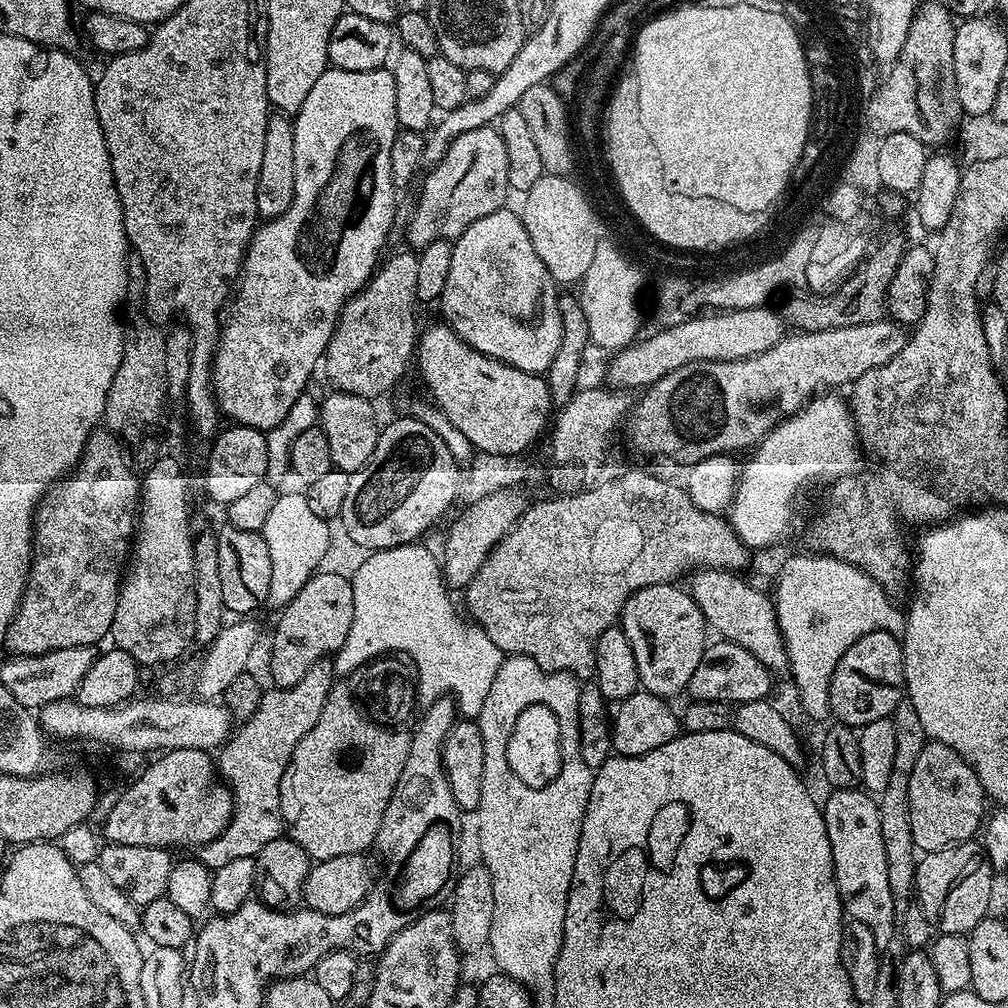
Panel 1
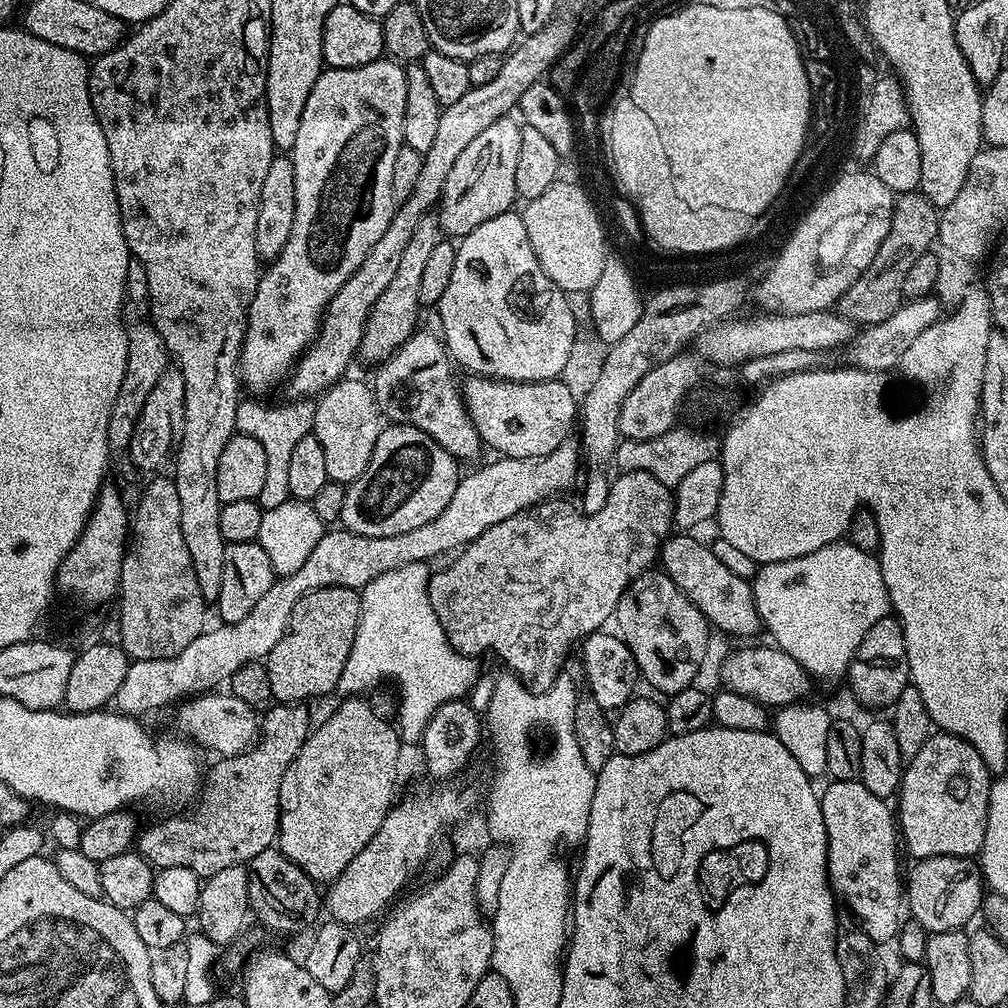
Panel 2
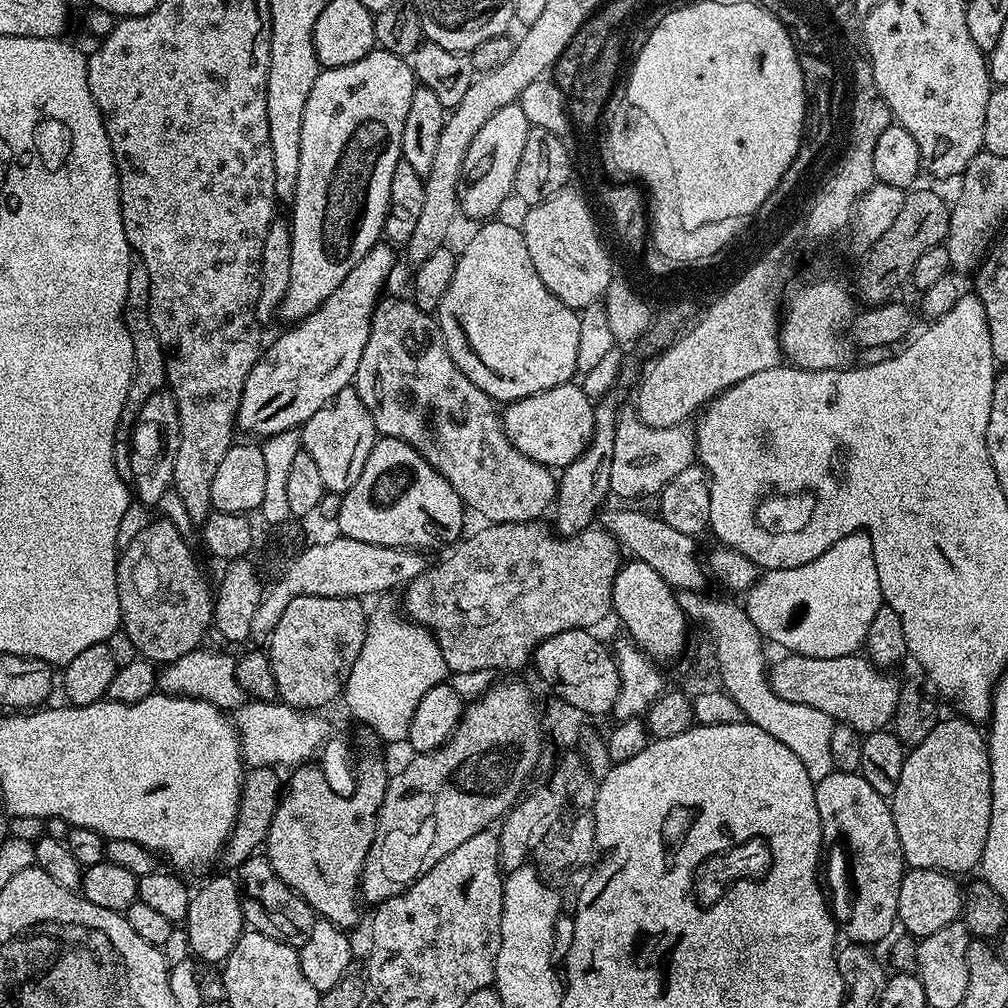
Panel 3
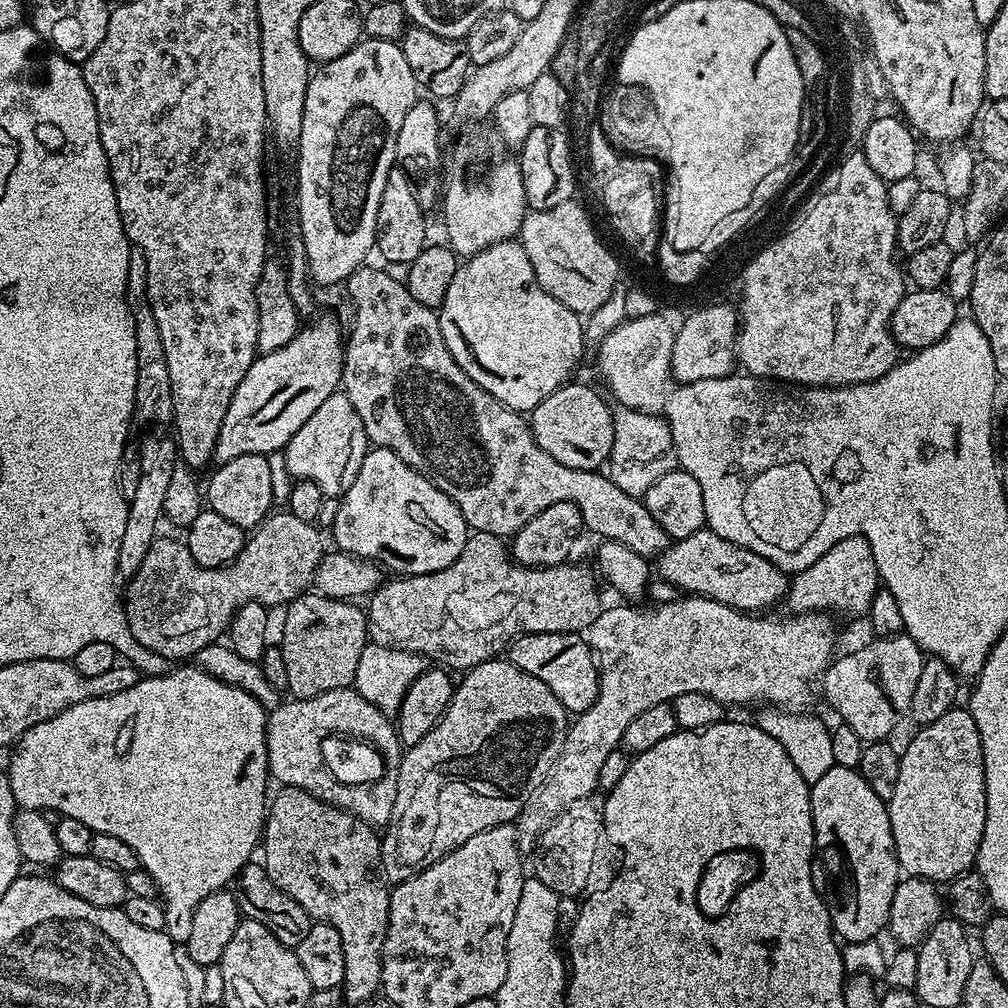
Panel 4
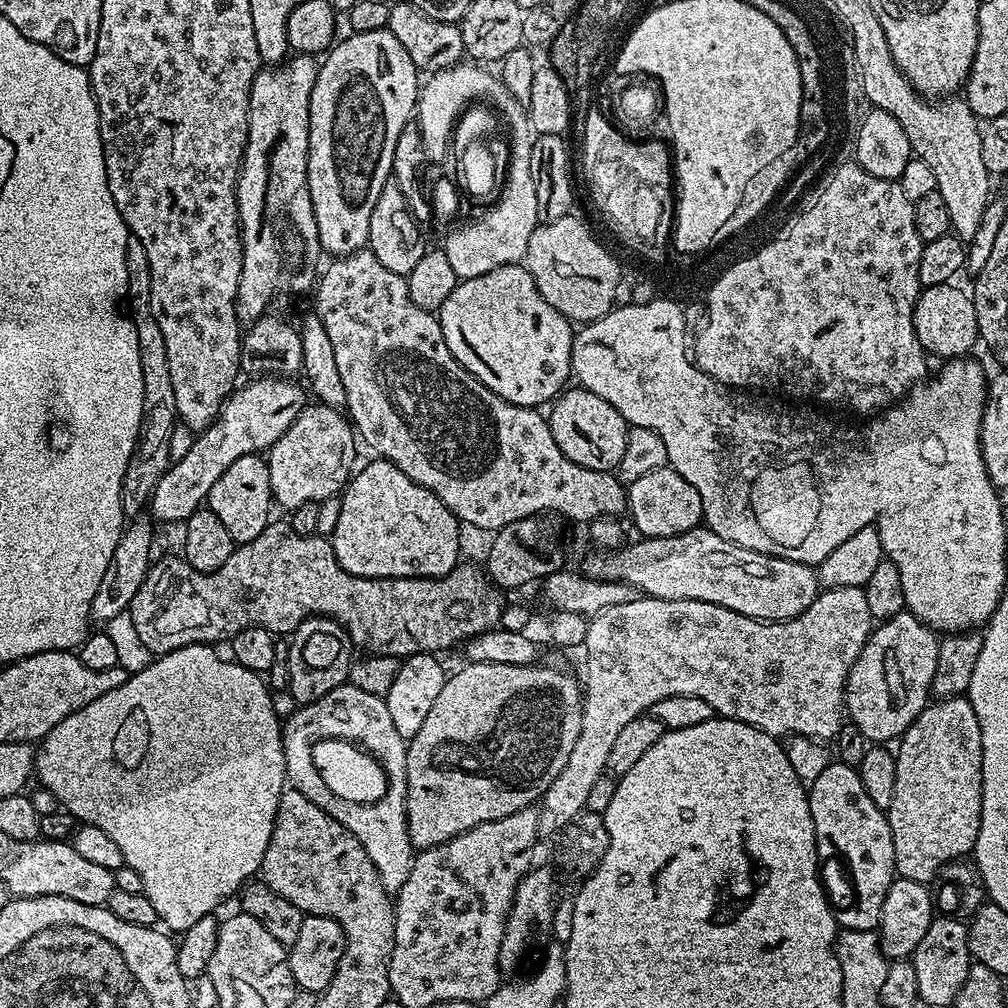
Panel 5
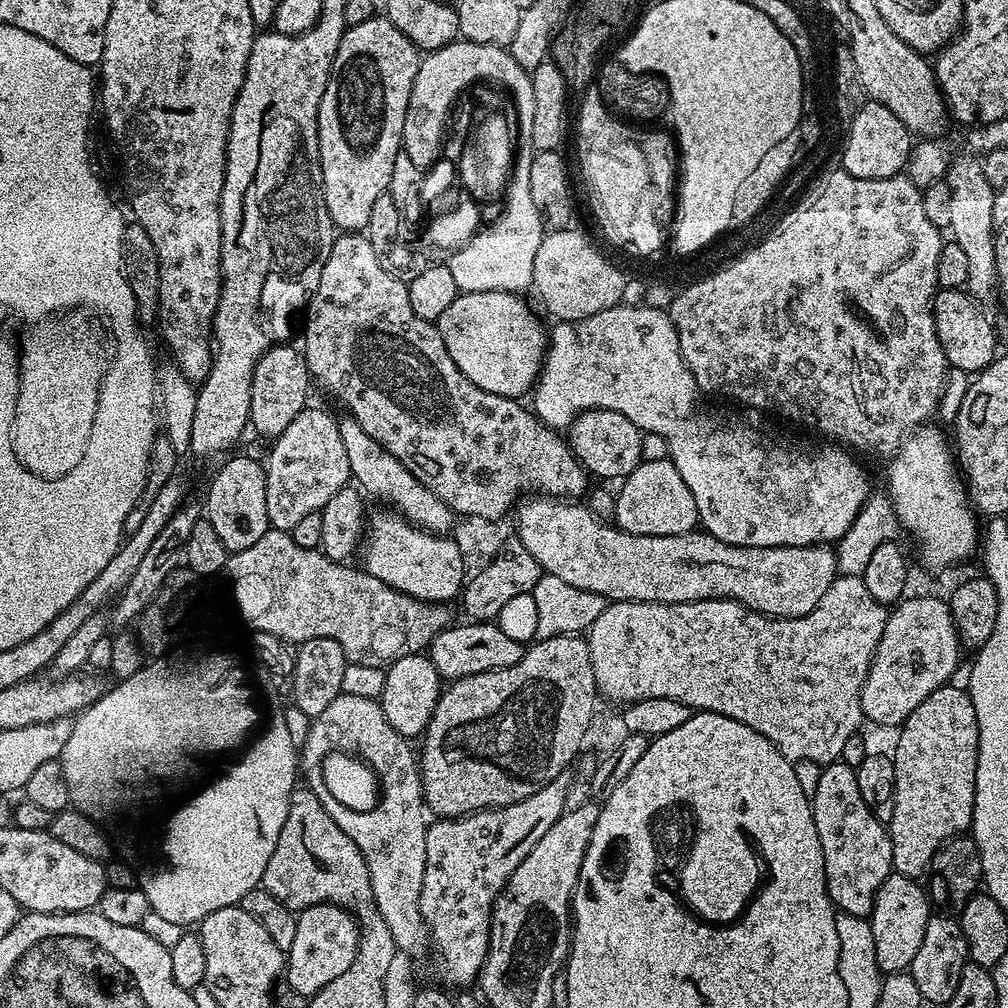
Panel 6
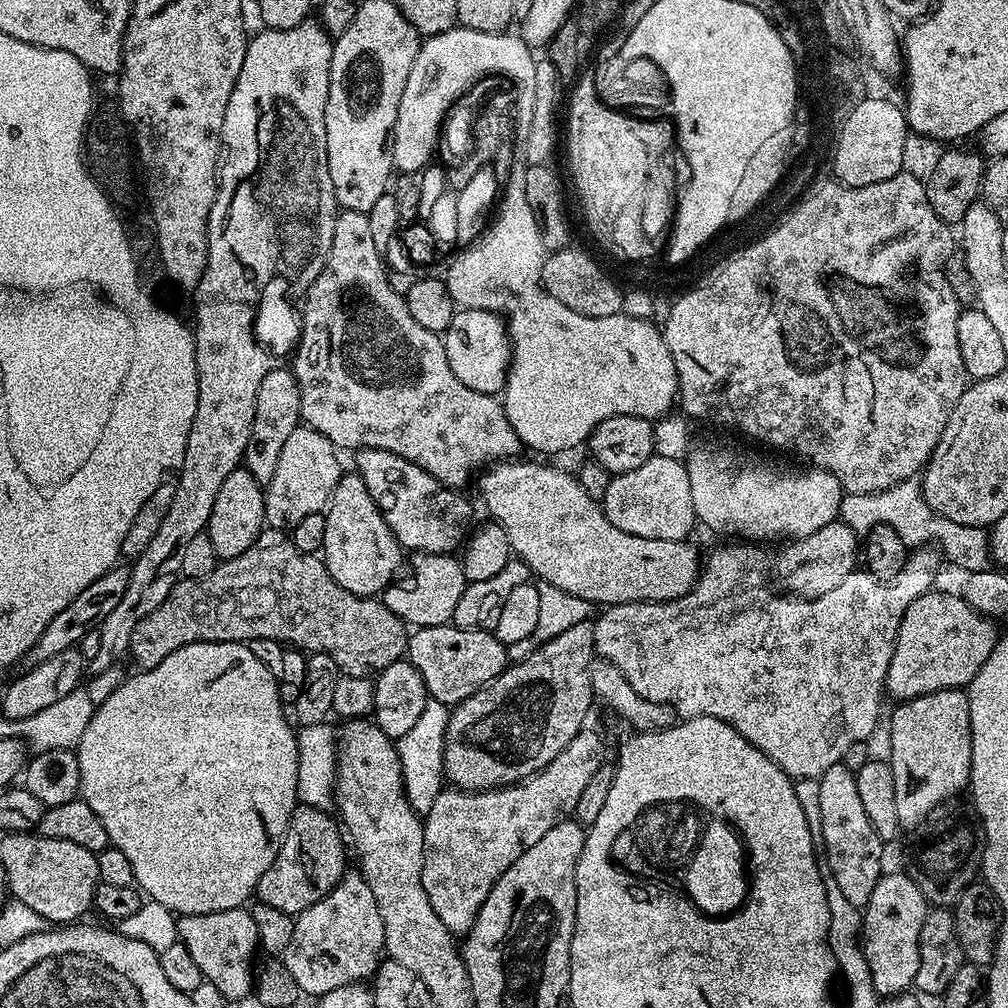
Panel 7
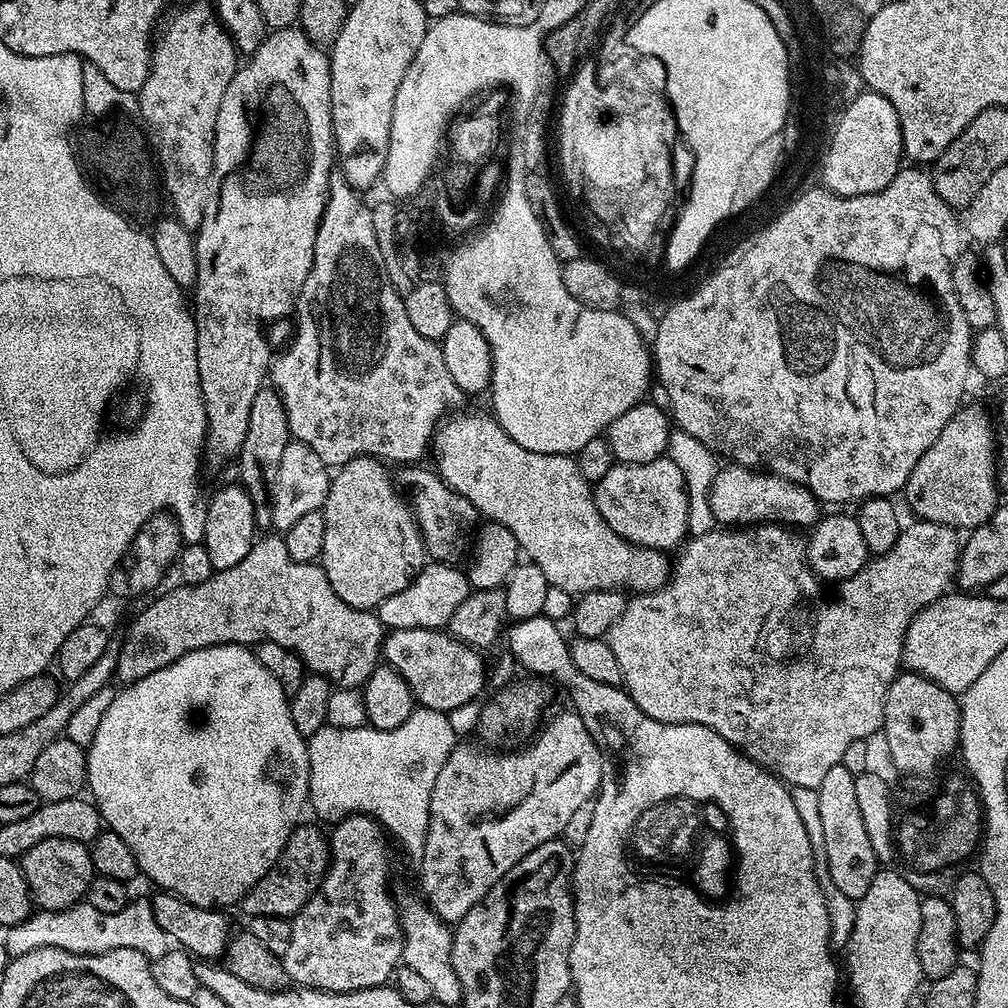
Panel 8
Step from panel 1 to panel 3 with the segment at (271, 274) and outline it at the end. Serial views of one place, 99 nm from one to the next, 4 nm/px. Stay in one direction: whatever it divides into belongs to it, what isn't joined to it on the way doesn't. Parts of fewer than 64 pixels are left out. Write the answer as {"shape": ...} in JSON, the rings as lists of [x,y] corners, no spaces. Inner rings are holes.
{"shape":[[[374,50],[366,54],[366,58],[358,58],[358,62],[350,62],[350,66],[325,68],[318,74],[314,86],[310,90],[310,98],[306,98],[306,110],[302,114],[302,158],[298,165],[298,182],[296,183],[296,198],[290,205],[290,227],[292,230],[292,257],[290,258],[290,286],[280,303],[279,315],[285,316],[288,322],[304,320],[334,290],[338,290],[342,278],[354,270],[358,262],[362,262],[365,254],[374,245],[381,243],[384,231],[384,219],[388,216],[388,203],[390,202],[390,178],[394,178],[394,166],[401,160],[400,147],[402,146],[402,130],[406,126],[406,113],[410,110],[410,98],[418,86],[415,74],[412,72],[411,63],[405,57],[395,56],[383,50]]]}

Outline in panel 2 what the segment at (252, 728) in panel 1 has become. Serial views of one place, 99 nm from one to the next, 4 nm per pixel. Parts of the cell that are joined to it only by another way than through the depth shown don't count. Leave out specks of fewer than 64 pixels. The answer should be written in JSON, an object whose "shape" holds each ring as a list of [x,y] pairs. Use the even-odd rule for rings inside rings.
{"shape":[[[273,703],[263,713],[262,727],[256,743],[241,756],[217,759],[217,764],[209,772],[207,769],[206,779],[195,801],[196,812],[190,813],[185,820],[160,820],[157,824],[150,825],[145,832],[143,829],[134,841],[135,851],[139,852],[142,858],[146,858],[146,862],[151,864],[153,869],[186,866],[186,870],[194,870],[194,874],[207,878],[230,866],[246,866],[252,861],[254,854],[262,854],[262,850],[273,847],[280,834],[280,783],[290,762],[294,762],[298,750],[302,750],[314,724],[306,709],[304,704]]]}

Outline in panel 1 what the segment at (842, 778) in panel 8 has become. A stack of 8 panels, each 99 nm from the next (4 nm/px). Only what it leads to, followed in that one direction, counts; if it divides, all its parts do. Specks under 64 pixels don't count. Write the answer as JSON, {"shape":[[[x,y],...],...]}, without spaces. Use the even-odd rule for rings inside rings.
{"shape":[[[838,788],[827,793],[828,801],[823,801],[822,811],[826,822],[826,834],[834,854],[834,878],[840,895],[840,905],[849,917],[862,921],[874,934],[874,942],[886,946],[894,940],[898,928],[898,896],[890,894],[890,877],[886,874],[886,846],[882,842],[882,822],[880,805],[869,793],[860,788]]]}

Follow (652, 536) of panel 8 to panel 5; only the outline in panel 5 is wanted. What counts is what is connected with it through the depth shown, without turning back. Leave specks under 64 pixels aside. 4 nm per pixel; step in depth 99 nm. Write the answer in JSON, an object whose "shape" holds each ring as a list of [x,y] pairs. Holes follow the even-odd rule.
{"shape":[[[671,468],[650,470],[650,474],[642,474],[642,478],[631,481],[627,485],[627,515],[632,515],[632,524],[640,531],[641,537],[677,536],[686,534],[691,528],[701,527],[704,511],[702,498],[682,474]]]}

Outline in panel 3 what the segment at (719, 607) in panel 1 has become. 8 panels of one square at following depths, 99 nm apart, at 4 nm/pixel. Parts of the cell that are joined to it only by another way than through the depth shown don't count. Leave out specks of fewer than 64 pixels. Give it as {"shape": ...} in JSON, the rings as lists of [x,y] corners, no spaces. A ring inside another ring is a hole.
{"shape":[[[620,506],[601,511],[598,520],[604,531],[615,537],[620,546],[637,560],[646,562],[658,571],[664,581],[674,590],[703,591],[708,583],[708,574],[703,563],[698,562],[695,537],[683,534],[670,526],[659,515],[650,516],[646,512],[632,509],[632,506]]]}

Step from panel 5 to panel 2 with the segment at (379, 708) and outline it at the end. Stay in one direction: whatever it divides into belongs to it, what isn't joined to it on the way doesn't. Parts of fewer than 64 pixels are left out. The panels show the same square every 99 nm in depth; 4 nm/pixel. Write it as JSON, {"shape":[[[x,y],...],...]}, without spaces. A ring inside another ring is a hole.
{"shape":[[[209,690],[196,694],[185,699],[176,710],[176,724],[181,728],[179,731],[193,745],[201,749],[209,748],[210,751],[217,752],[215,755],[220,758],[241,756],[248,751],[256,743],[262,727],[257,709],[251,708],[246,702],[242,702],[242,698],[232,695],[228,690]]]}

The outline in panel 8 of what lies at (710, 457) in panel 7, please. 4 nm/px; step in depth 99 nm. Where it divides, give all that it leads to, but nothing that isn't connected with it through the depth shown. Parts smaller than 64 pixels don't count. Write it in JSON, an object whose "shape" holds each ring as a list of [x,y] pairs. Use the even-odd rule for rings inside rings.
{"shape":[[[721,467],[717,471],[712,489],[706,497],[710,502],[710,510],[714,510],[717,525],[783,524],[793,530],[808,530],[821,519],[821,501],[801,484],[753,468],[727,467]]]}

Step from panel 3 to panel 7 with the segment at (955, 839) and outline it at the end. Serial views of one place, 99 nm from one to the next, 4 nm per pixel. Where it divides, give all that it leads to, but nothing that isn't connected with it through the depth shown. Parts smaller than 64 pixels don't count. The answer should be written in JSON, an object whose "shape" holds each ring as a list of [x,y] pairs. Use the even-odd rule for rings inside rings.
{"shape":[[[947,688],[895,705],[888,724],[887,759],[894,770],[894,795],[901,829],[916,828],[939,804],[969,787],[972,723],[967,691]]]}

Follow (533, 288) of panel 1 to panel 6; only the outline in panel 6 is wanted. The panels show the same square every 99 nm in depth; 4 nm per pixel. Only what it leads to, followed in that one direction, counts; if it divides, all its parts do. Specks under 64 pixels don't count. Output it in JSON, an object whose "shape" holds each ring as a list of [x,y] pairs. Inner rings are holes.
{"shape":[[[466,292],[457,294],[454,302],[450,302],[447,310],[440,315],[438,327],[450,358],[454,358],[458,370],[462,370],[474,386],[490,394],[520,398],[523,392],[524,395],[531,393],[540,367],[544,365],[546,328],[540,325],[539,318],[524,299],[523,295],[514,292]]]}

